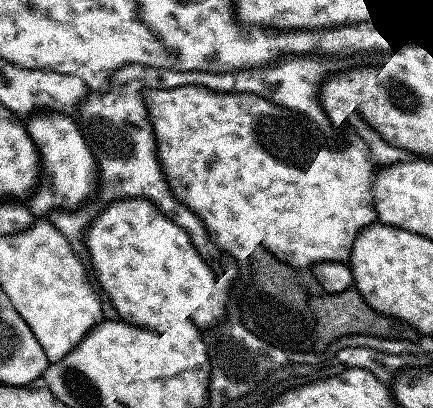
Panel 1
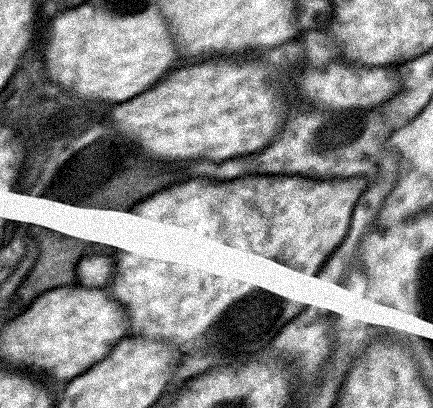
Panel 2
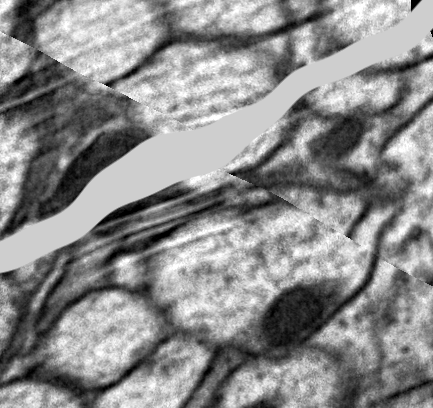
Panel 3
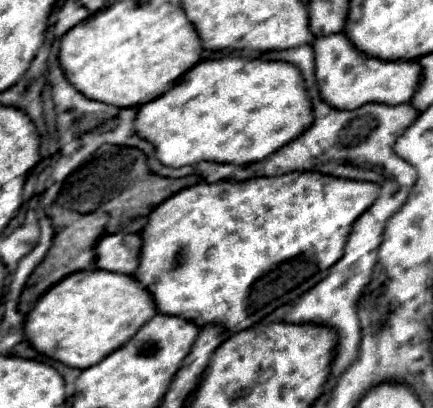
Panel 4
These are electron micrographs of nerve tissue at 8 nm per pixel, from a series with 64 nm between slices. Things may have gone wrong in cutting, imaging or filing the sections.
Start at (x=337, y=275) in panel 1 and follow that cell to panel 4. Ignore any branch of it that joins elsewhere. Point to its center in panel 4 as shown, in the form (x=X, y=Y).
(x=116, y=254)

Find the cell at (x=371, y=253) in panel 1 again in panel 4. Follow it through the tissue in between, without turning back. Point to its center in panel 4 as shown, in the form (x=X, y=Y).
(x=90, y=315)

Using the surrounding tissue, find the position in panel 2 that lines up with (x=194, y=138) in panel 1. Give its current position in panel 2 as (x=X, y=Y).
(x=296, y=215)

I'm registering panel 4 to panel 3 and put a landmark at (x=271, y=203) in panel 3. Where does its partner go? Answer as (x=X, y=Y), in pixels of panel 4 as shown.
(x=248, y=183)

